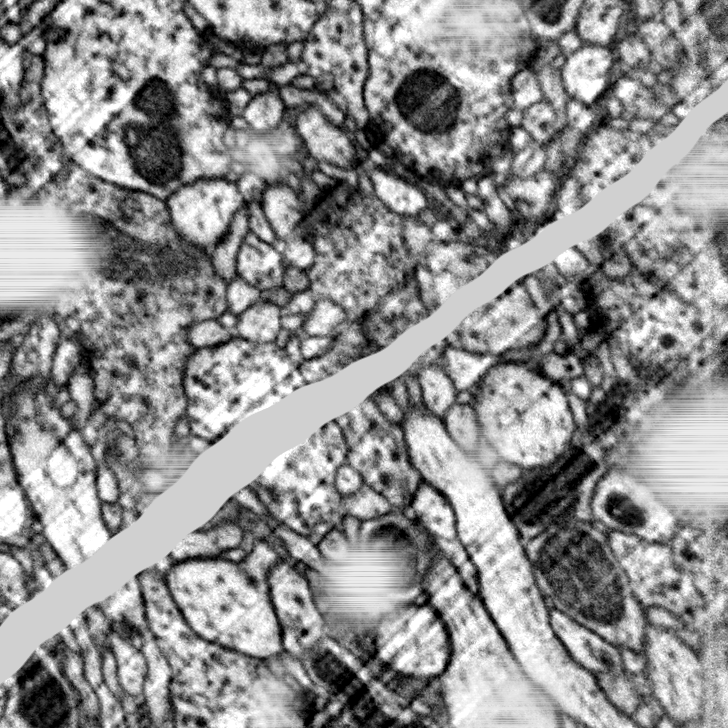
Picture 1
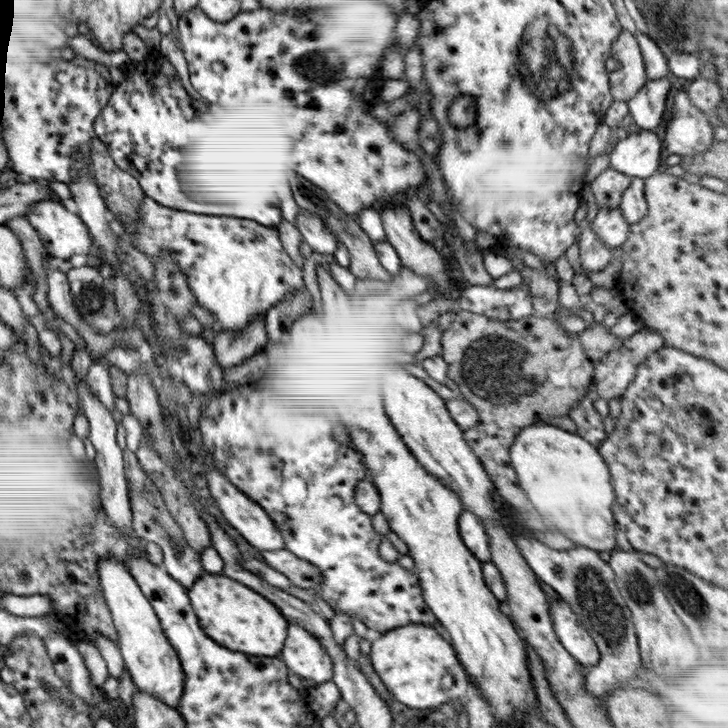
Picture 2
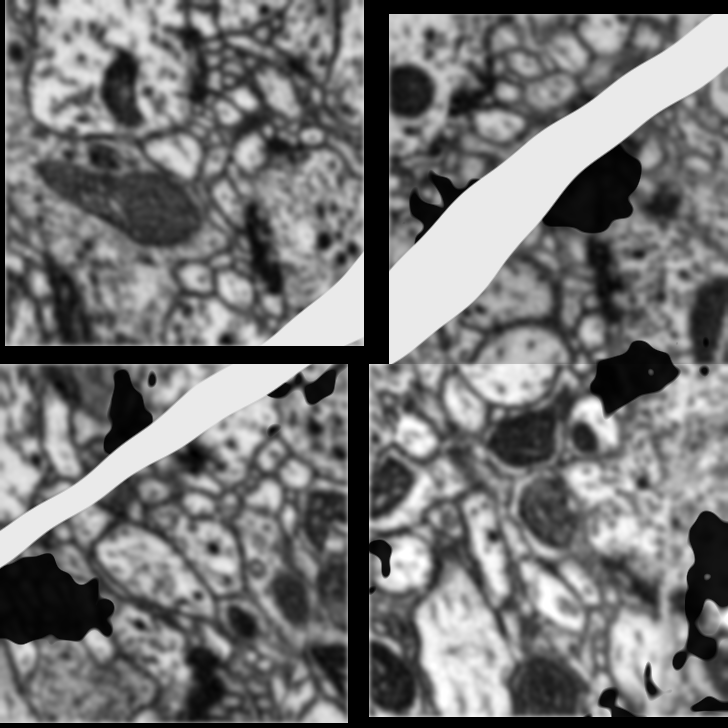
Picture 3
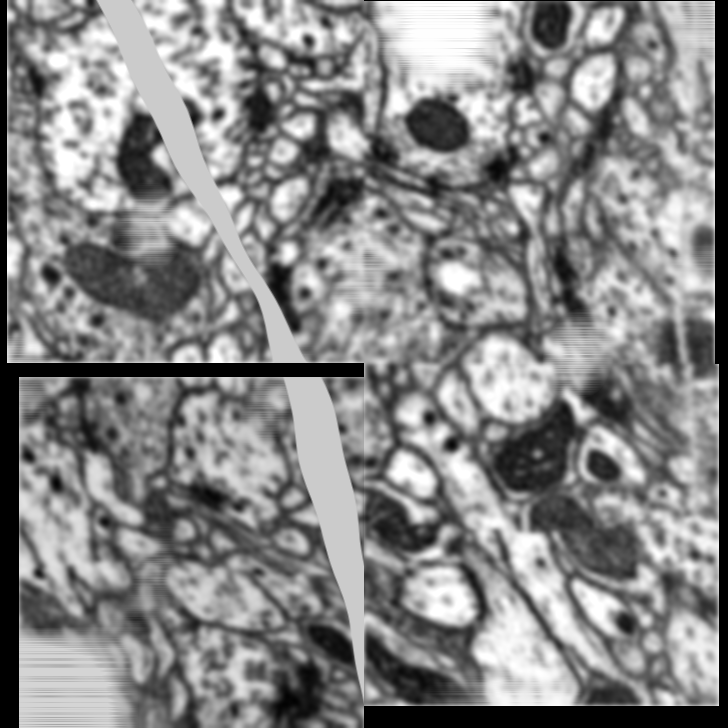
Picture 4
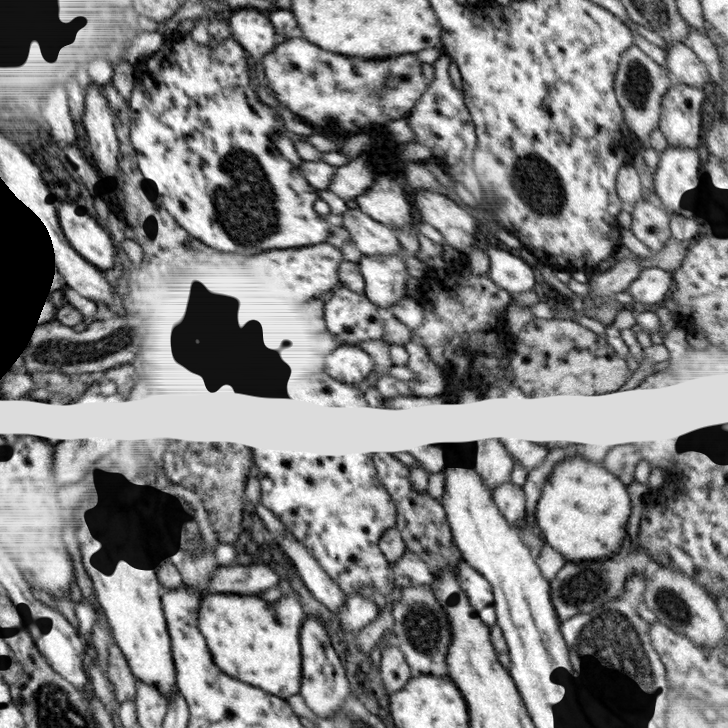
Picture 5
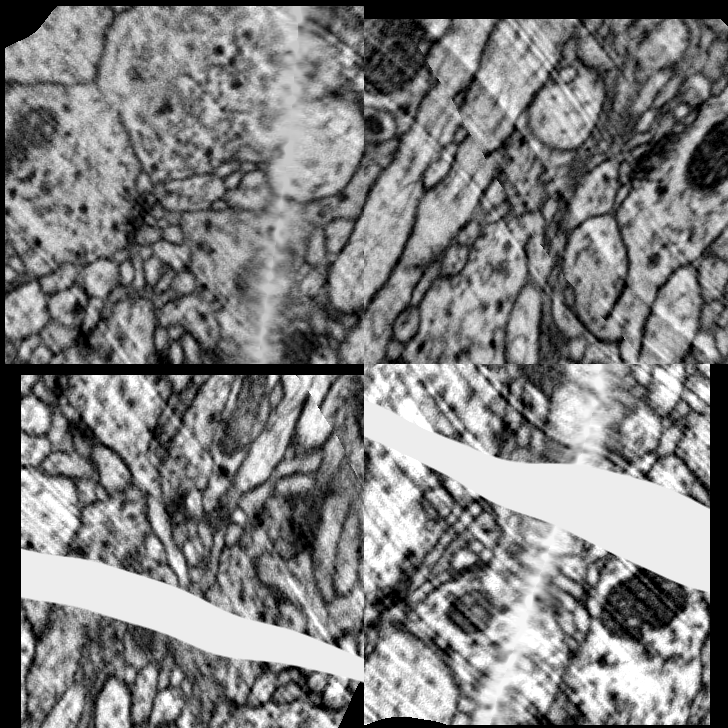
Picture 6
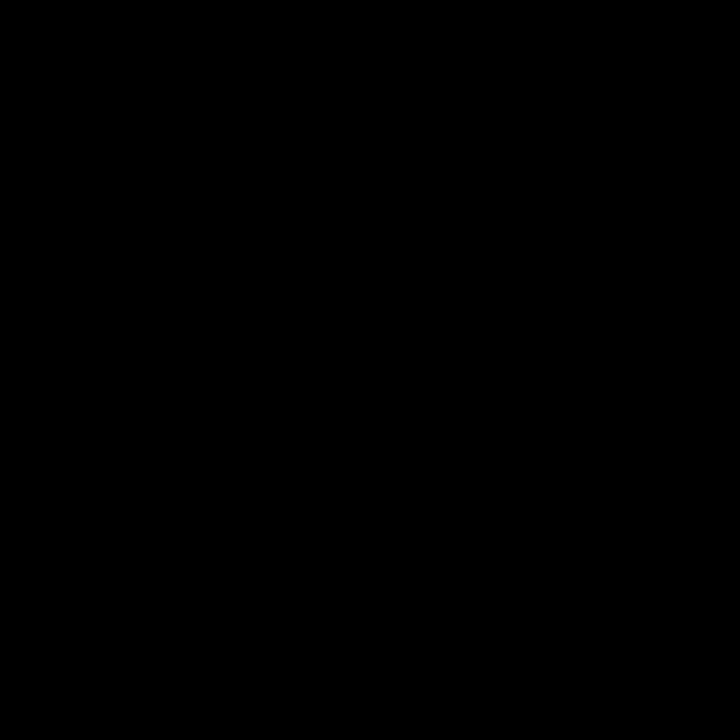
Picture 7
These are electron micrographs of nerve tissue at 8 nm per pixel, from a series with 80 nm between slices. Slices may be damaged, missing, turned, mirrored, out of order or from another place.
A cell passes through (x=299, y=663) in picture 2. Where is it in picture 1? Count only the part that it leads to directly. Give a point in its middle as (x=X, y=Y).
(x=302, y=625)

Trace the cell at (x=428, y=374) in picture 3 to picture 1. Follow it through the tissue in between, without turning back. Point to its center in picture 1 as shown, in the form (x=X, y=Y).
(x=439, y=393)

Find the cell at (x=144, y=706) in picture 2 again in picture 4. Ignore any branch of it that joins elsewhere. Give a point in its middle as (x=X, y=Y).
(x=142, y=666)

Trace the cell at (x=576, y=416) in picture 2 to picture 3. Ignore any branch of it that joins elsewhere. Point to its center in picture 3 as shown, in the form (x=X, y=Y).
(x=592, y=325)

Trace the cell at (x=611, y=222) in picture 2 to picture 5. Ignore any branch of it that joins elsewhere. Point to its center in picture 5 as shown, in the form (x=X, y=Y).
(x=651, y=288)

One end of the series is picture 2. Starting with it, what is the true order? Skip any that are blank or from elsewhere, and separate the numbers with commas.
2, 6, 5, 1, 4, 3

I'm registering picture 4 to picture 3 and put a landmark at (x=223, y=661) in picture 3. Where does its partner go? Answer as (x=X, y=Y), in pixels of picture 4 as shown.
(x=304, y=672)

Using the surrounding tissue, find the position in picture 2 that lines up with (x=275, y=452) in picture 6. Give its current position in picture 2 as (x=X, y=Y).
(x=113, y=521)

